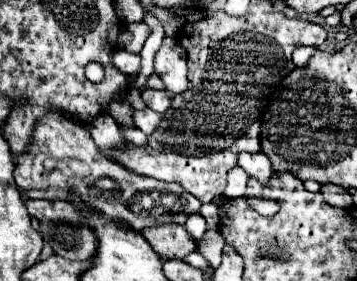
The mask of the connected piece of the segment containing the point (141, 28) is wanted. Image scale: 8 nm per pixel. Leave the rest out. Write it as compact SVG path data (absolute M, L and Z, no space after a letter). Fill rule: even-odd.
M145 22L125 24L125 28L121 30L121 36L119 36L119 44L121 44L121 48L125 48L127 52L139 54L149 34L151 34L151 30L149 30L149 26L147 26Z

